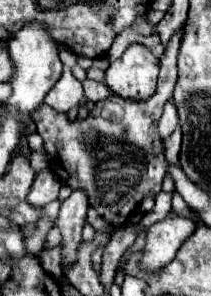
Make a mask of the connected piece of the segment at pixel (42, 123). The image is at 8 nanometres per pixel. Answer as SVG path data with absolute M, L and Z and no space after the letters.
M185 25L175 31L165 53L159 57L159 85L151 99L129 101L109 95L107 99L97 101L85 119L75 121L69 121L67 113L57 113L49 105L41 105L31 113L37 133L43 137L45 151L49 155L49 167L61 177L65 185L83 187L91 207L103 213L105 221L113 227L109 233L127 223L145 195L157 195L161 191L167 161L163 141L159 143L159 135L155 131L153 111L157 107L157 117L161 117L163 105L173 97L173 87L177 83L177 53L183 33Z

